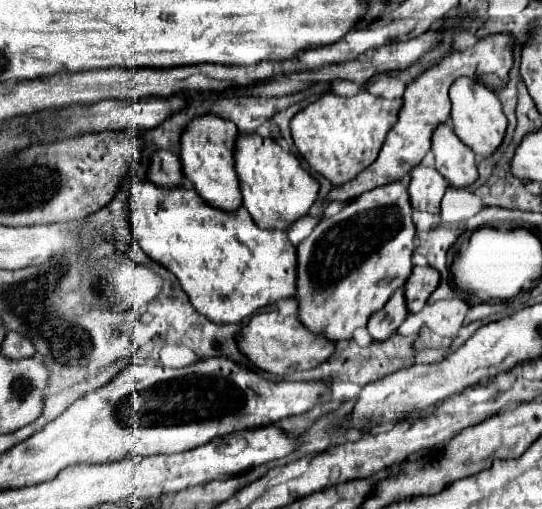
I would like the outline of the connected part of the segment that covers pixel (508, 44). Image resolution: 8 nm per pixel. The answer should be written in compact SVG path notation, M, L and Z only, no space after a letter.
M496 33L496 35L486 35L482 39L478 39L474 45L460 49L460 51L452 51L448 57L444 57L438 65L430 67L428 71L424 71L420 77L416 77L404 93L404 105L400 109L400 117L396 127L388 133L378 159L366 167L354 181L336 187L330 193L330 201L336 199L356 199L360 193L372 191L380 185L398 181L402 177L406 177L420 161L422 157L430 151L430 141L432 135L436 131L436 127L444 125L450 121L450 111L452 111L452 103L448 97L448 89L450 85L458 79L458 77L468 77L472 81L482 83L484 87L498 91L508 83L508 75L510 69L514 65L514 37L506 35L506 33Z

